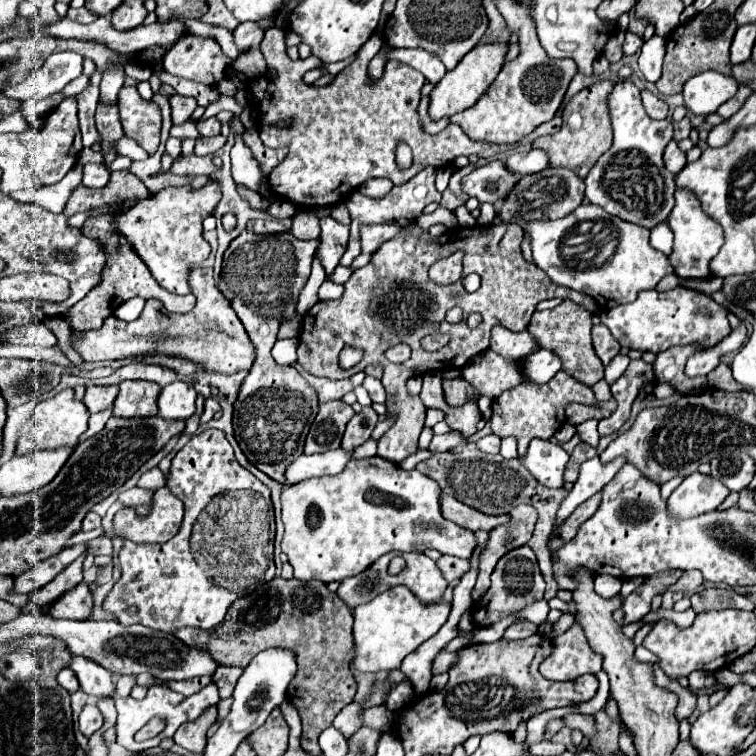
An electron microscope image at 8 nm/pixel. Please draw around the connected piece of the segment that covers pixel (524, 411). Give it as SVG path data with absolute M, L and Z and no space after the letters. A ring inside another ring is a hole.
M559 371L549 383L545 385L539 385L541 387L541 395L531 391L529 383L521 383L513 389L507 389L505 393L501 393L495 401L493 401L493 415L489 419L489 425L493 429L493 433L501 439L505 437L515 437L517 439L517 451L519 451L519 457L523 457L527 453L527 445L531 439L549 439L553 437L553 433L563 425L563 409L569 405L569 403L583 403L583 405L599 405L599 407L605 407L609 411L615 411L617 403L615 399L611 401L597 401L591 387L579 383L577 379L573 379L569 373L565 371ZM543 387L545 387L545 393L543 393Z

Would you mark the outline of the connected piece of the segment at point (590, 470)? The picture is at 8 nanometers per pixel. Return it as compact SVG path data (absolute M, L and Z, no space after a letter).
M595 455L593 459L585 461L581 465L581 473L579 473L579 479L577 483L573 485L573 489L569 491L569 495L563 499L559 511L557 511L557 517L555 517L555 523L553 523L553 531L551 531L551 537L559 535L559 525L581 505L585 503L589 497L593 497L595 493L599 493L615 475L617 471L627 463L625 457L617 457L613 459L611 463L601 463L601 459Z

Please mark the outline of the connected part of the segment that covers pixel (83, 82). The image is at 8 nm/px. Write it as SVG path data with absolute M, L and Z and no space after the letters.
M79 75L77 79L73 79L73 81L63 89L63 93L65 93L67 97L75 97L77 93L81 93L81 91L87 87L87 83L89 83L89 77L87 77L87 75Z

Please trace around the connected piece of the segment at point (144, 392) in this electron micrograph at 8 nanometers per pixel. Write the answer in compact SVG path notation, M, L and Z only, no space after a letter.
M123 381L115 399L115 417L151 417L157 415L157 397L161 387L151 381Z

